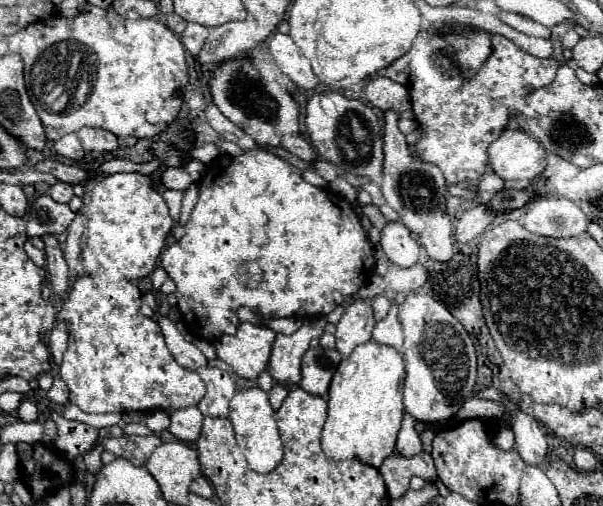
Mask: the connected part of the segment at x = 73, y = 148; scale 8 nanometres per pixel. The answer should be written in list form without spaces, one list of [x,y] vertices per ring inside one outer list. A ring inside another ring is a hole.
[[[65,134],[55,142],[57,154],[71,158],[71,160],[81,160],[85,156],[85,150],[81,148],[81,140],[77,140],[77,134]]]

